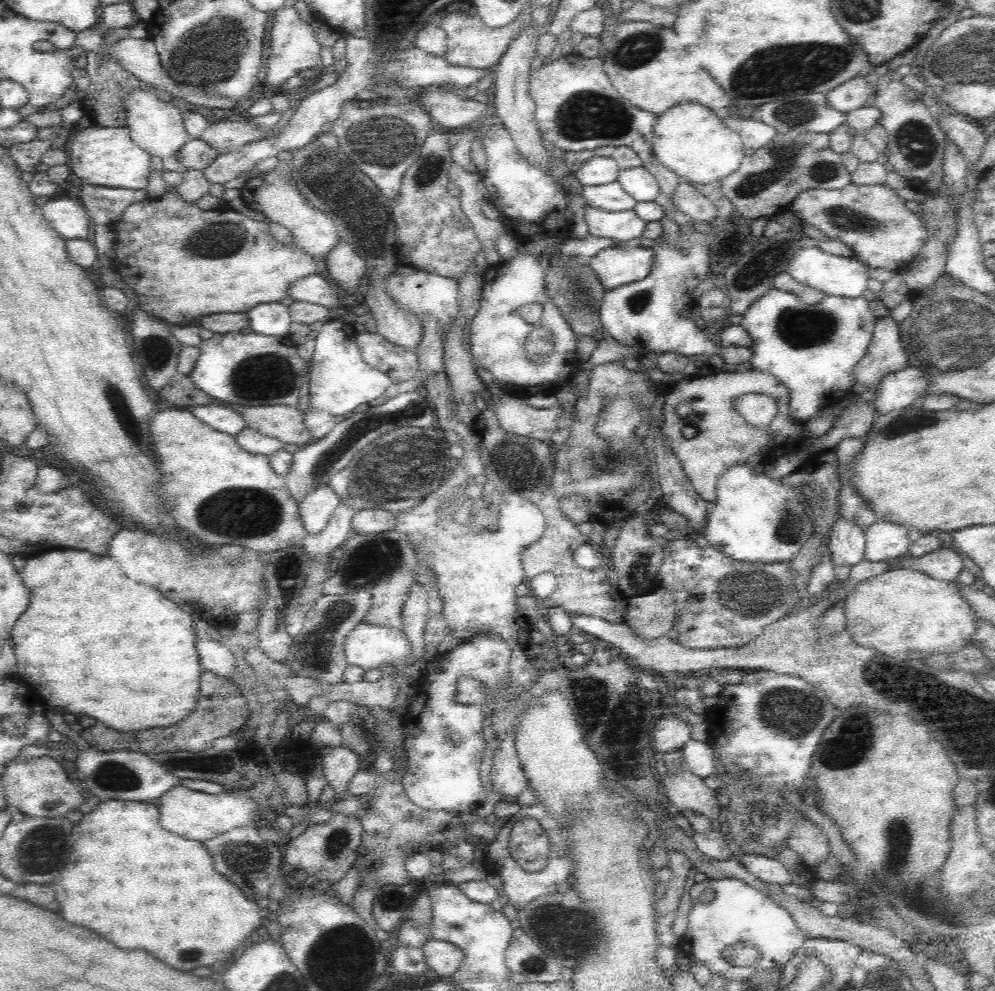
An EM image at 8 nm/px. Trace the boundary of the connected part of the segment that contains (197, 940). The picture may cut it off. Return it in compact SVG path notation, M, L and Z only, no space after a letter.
M101 800L74 826L72 838L72 856L60 870L60 876L52 882L55 896L62 904L62 914L66 922L86 926L114 942L118 948L142 948L164 964L188 972L198 966L212 966L218 960L226 962L236 946L244 938L249 941L252 932L260 928L256 900L249 899L239 886L234 886L214 870L212 856L202 842L186 840L164 830L154 804L136 800Z

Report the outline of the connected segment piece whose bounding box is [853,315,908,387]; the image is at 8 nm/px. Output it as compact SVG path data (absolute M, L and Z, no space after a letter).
M892 316L878 317L866 354L854 367L853 382L870 387L891 372L908 366L899 323Z

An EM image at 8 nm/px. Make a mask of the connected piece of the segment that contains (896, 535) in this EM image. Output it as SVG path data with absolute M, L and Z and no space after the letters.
M877 521L865 530L863 558L870 562L889 561L909 555L909 531L892 522Z

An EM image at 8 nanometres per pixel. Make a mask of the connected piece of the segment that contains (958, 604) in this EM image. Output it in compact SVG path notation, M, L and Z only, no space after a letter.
M912 568L888 569L878 576L871 576L868 580L859 582L855 588L846 592L843 600L846 615L846 629L854 638L854 642L862 646L870 646L880 654L900 660L912 658L926 658L938 653L954 652L956 648L973 642L973 636L979 622L976 613L966 599L959 582L938 580Z

